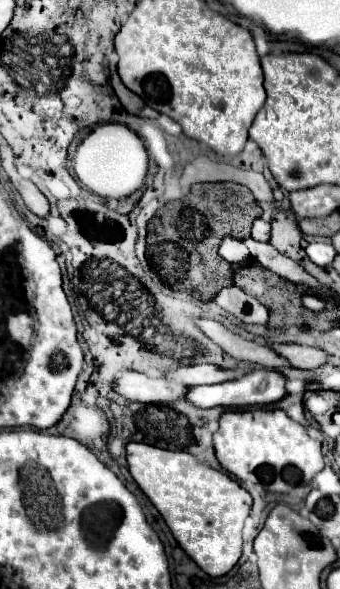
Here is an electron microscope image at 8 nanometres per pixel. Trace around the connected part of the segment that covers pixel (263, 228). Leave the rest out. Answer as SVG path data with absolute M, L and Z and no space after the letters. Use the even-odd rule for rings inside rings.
M257 219L257 221L253 223L251 237L257 239L257 241L269 241L269 229L271 229L269 223L265 223L263 219Z

